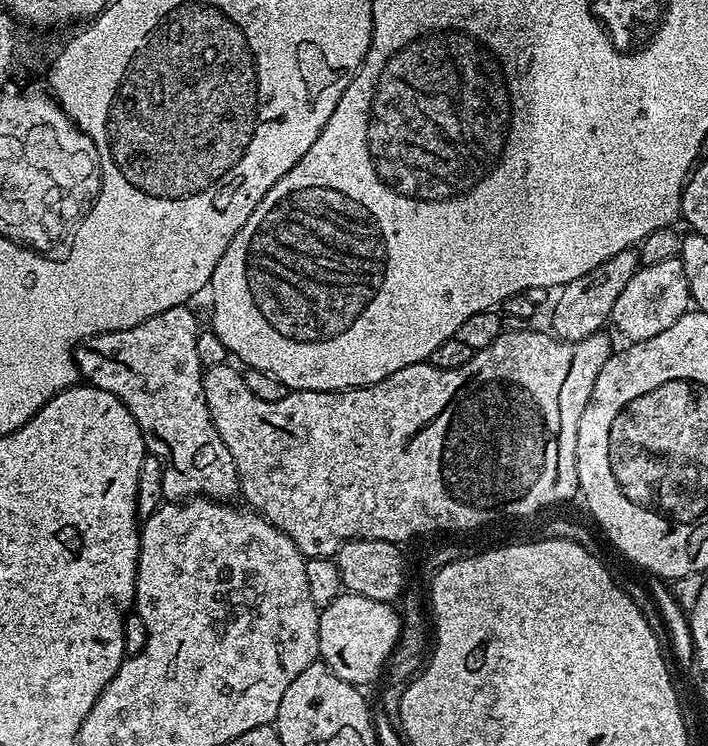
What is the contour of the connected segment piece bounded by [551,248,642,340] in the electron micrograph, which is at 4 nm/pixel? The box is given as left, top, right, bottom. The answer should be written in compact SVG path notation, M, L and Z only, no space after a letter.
M627 248L614 258L606 258L602 266L594 266L590 274L582 274L582 278L574 278L574 282L559 289L556 305L552 308L552 328L557 340L581 340L597 335L603 324L612 319L614 302L618 302L618 294L630 283L630 278L642 267L639 251Z

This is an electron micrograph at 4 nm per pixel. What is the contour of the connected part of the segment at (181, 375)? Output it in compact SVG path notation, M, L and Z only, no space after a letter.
M179 304L170 310L162 310L150 318L146 318L146 322L142 322L138 326L130 326L130 330L103 332L97 336L89 336L88 339L82 340L76 345L74 353L76 358L76 371L87 383L91 384L92 387L101 388L110 394L114 394L114 398L121 400L134 414L134 418L138 422L138 430L142 430L145 449L147 449L151 455L157 456L165 465L164 473L162 474L162 490L164 491L165 497L207 498L209 500L228 502L233 499L232 495L237 495L237 493L240 492L240 479L238 478L238 470L234 466L234 458L230 458L230 450L226 450L226 442L222 442L222 438L210 418L210 410L206 406L204 372L202 371L202 367L200 368L200 348L196 345L196 335L200 332L200 324L196 321L196 316L190 309L191 307Z

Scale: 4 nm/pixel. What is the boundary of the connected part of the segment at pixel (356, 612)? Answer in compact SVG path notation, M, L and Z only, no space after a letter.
M344 592L334 602L320 609L318 622L318 646L320 647L320 660L338 678L357 686L365 686L384 668L388 659L393 659L396 646L400 642L400 626L402 616L395 607L386 602L378 602L374 598L362 598L353 592Z

